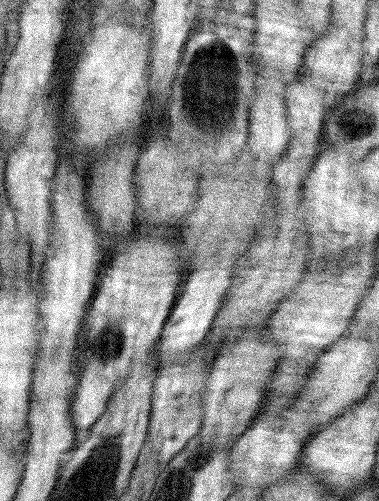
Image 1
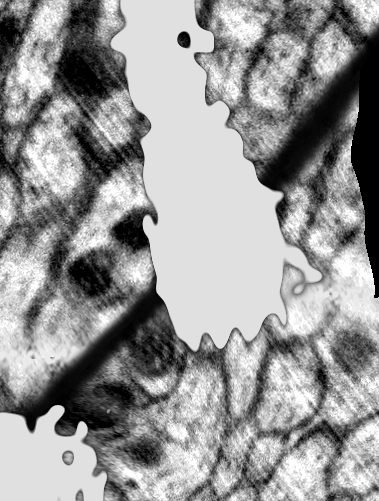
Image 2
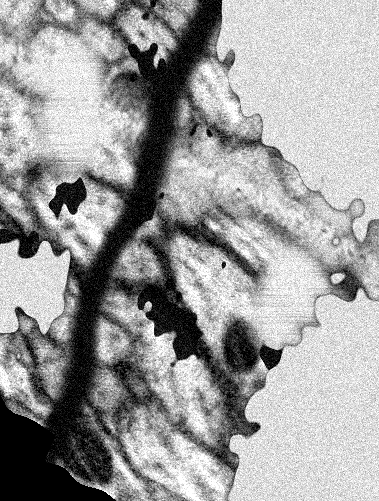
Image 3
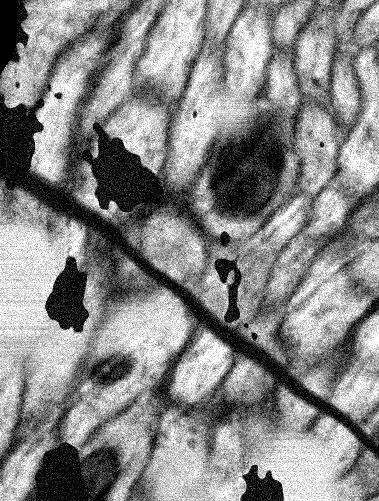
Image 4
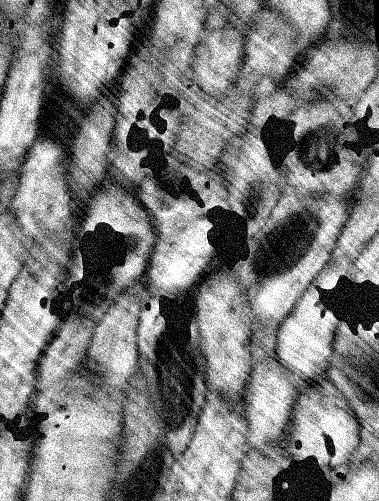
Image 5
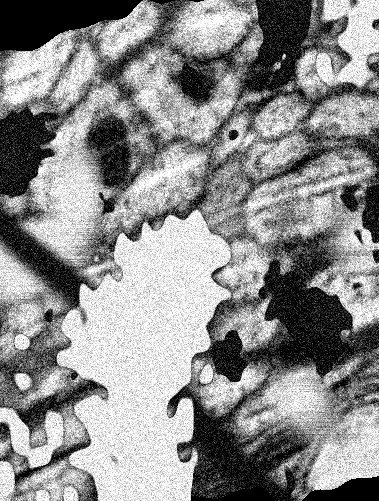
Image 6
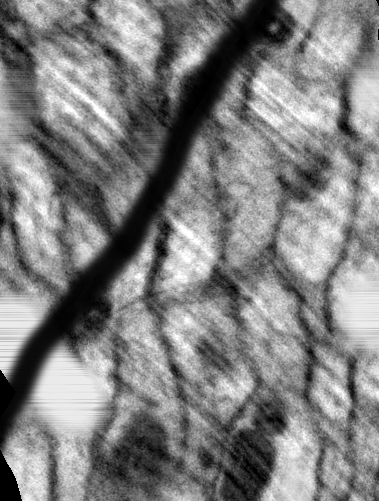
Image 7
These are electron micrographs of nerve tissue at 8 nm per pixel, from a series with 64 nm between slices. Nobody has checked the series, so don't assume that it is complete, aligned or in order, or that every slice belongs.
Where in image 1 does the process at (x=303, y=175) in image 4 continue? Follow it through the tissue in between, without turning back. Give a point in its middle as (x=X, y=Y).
(x=277, y=53)

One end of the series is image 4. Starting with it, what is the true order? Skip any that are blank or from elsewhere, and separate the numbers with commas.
4, 3, 1, 7, 6, 2, 5

